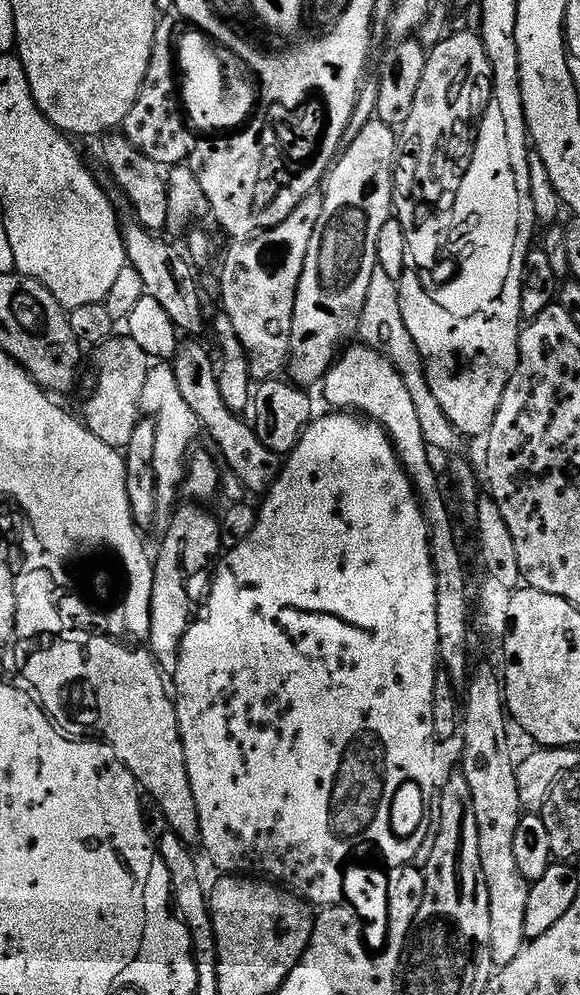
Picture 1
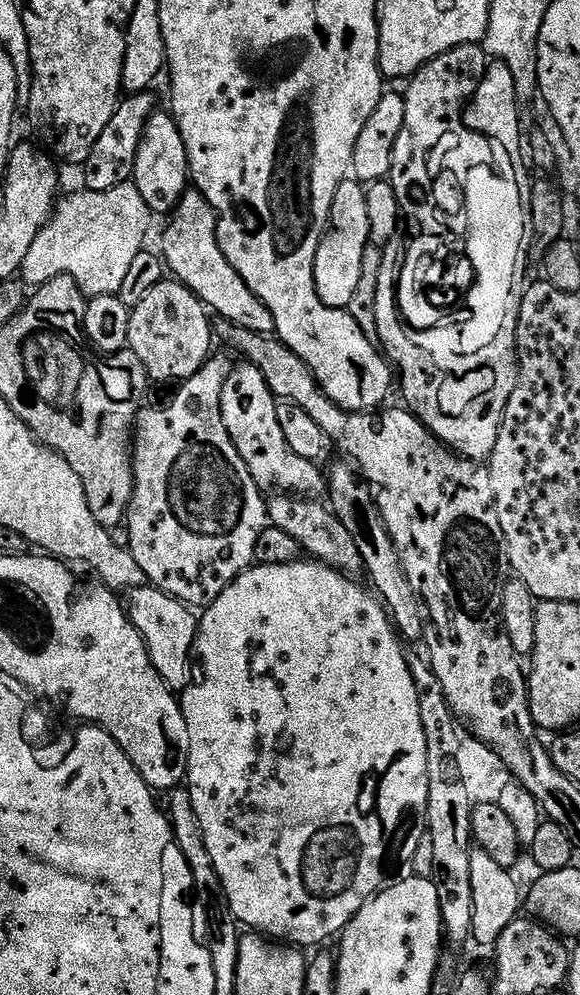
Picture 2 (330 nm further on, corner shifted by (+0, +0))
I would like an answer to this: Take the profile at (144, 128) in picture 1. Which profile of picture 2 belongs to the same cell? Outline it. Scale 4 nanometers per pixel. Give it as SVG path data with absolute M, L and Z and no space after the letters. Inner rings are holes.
M151 91L134 92L121 99L120 105L114 110L114 118L110 118L106 130L102 130L102 138L94 142L94 150L90 150L90 158L82 166L83 187L87 191L114 190L114 186L122 186L131 181L134 174L134 162L138 158L138 146L142 142L142 134L146 130L148 119L158 108L152 95Z

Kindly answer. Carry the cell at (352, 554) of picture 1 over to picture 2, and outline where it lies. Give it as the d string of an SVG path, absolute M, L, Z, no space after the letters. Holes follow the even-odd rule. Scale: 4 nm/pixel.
M301 558L289 564L279 564L278 566L256 564L241 573L216 601L203 609L196 629L194 652L198 657L199 667L200 664L204 667L204 684L193 683L185 688L179 697L180 709L186 718L186 730L190 730L190 754L188 755L186 787L190 798L194 802L194 814L198 814L198 822L202 826L202 834L206 838L206 850L210 850L210 862L214 862L214 870L220 879L222 895L228 902L228 909L232 911L233 917L241 925L244 923L248 927L245 929L251 930L256 934L263 934L277 942L287 942L292 946L320 944L323 940L330 939L331 936L333 938L339 937L343 933L345 926L354 918L354 914L358 914L358 909L361 906L366 906L366 902L372 899L376 893L399 885L406 869L411 867L418 844L427 831L428 778L426 735L423 734L422 717L419 714L418 689L415 686L414 678L411 676L411 670L408 668L405 645L396 631L396 626L392 622L388 609L367 587L364 589L360 583L359 579L345 576L343 572L330 567L329 564L322 564L319 560L311 558Z

